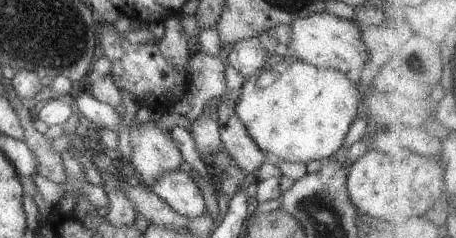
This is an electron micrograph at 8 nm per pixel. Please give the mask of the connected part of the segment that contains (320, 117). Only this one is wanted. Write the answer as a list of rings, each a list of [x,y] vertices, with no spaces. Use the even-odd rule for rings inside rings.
[[[297,60],[291,63],[282,61],[271,69],[264,68],[254,76],[246,78],[244,84],[238,91],[239,97],[233,104],[234,110],[238,115],[239,121],[246,127],[250,138],[256,143],[256,146],[262,150],[262,152],[268,154],[271,158],[280,158],[282,161],[302,164],[306,164],[312,160],[328,160],[337,153],[337,150],[343,146],[344,138],[350,128],[350,125],[354,122],[354,119],[358,117],[359,102],[361,99],[358,86],[356,86],[353,81],[350,81],[342,71],[336,69],[321,69],[302,60]]]

